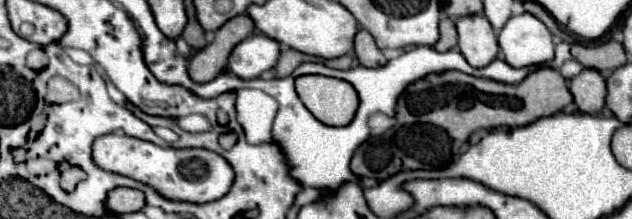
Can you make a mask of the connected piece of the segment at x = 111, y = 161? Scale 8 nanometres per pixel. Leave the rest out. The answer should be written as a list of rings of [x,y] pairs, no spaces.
[[[101,135],[93,141],[93,161],[97,167],[131,177],[153,187],[161,197],[171,201],[209,203],[221,199],[233,185],[235,173],[231,165],[209,149],[173,149],[159,147],[149,141],[141,141],[129,135]]]

